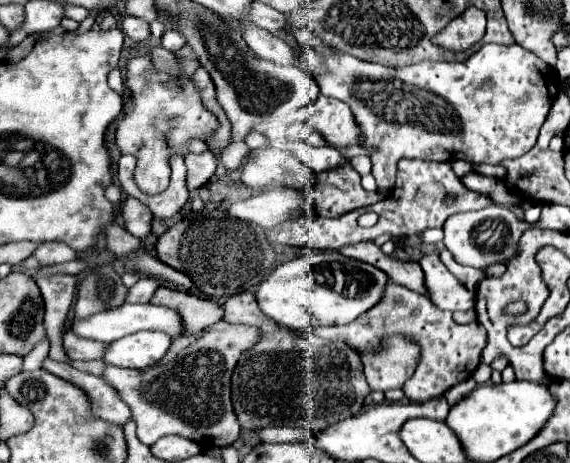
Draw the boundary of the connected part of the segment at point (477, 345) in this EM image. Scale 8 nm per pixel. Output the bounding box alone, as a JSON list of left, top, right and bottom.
[341,282,487,402]

